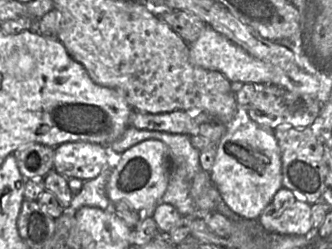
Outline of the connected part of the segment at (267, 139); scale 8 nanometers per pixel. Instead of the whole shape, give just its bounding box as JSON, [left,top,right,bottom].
[209,120,283,220]

